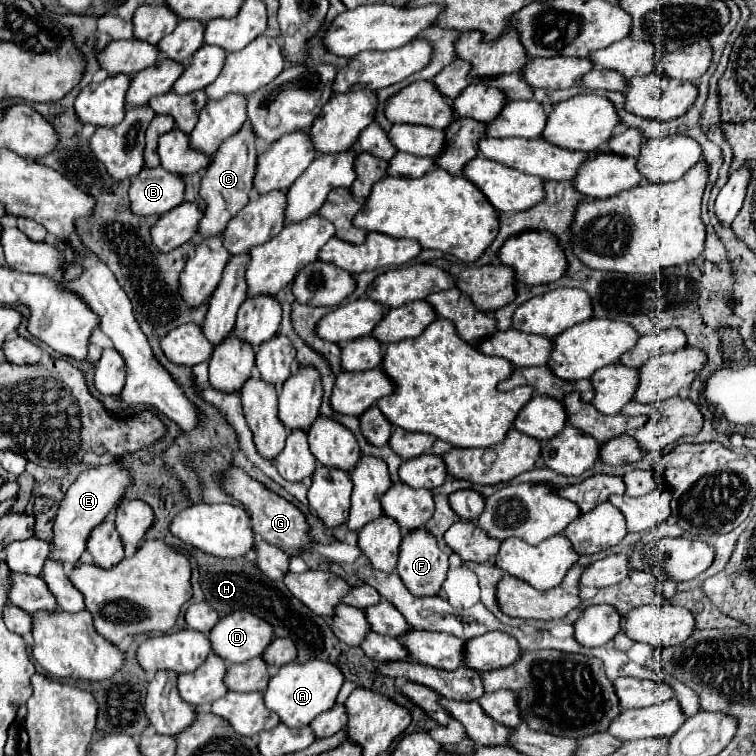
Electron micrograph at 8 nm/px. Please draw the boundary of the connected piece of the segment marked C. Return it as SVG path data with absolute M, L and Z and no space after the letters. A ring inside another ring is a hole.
M245 126L237 136L231 136L221 144L217 150L217 156L213 158L213 164L205 170L199 194L205 200L203 218L197 226L197 238L211 238L225 230L225 224L249 202L249 192L253 188L253 164L257 164L257 150L253 134L249 132L249 126Z

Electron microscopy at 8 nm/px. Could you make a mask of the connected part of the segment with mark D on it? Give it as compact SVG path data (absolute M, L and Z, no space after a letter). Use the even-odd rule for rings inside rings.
M233 612L223 616L209 634L213 654L231 664L261 656L271 638L273 630L269 624L249 612Z

